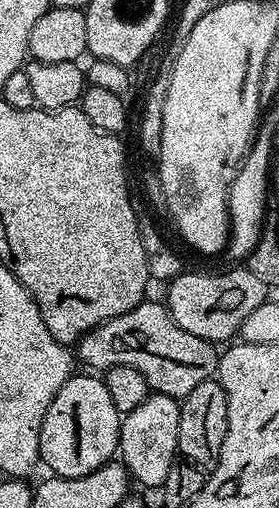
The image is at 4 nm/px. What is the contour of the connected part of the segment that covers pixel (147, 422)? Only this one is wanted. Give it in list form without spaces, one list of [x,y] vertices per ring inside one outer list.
[[[157,392],[148,394],[145,402],[137,406],[137,410],[122,417],[117,456],[136,485],[148,484],[149,487],[158,489],[165,482],[165,478],[169,478],[169,470],[177,462],[179,451],[179,405],[180,401],[176,397]]]

